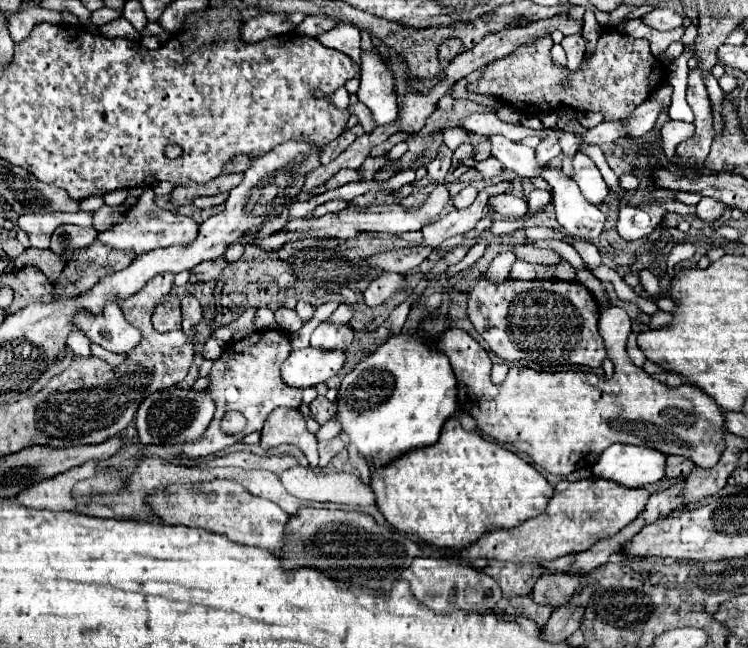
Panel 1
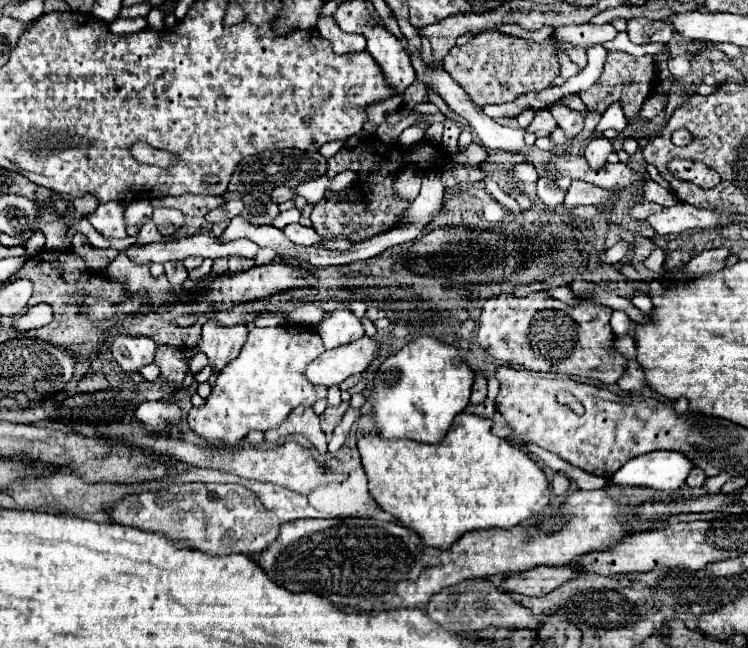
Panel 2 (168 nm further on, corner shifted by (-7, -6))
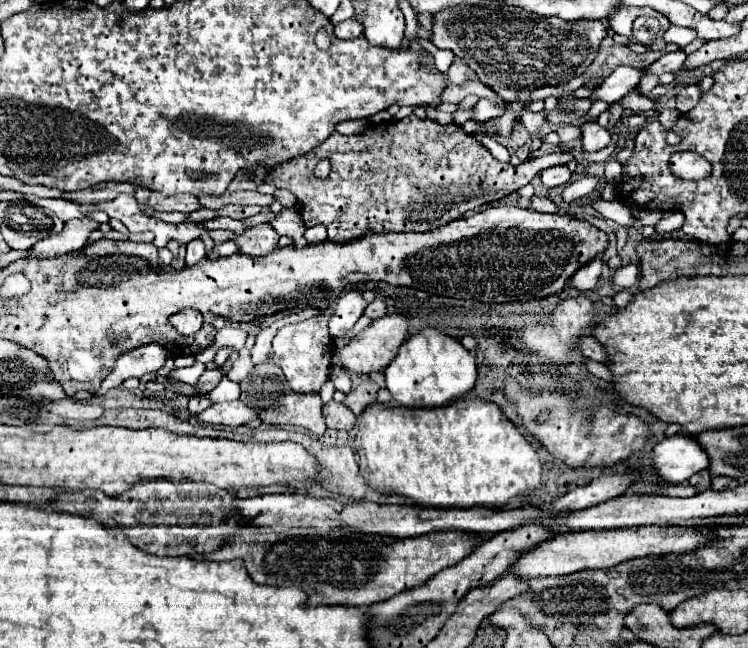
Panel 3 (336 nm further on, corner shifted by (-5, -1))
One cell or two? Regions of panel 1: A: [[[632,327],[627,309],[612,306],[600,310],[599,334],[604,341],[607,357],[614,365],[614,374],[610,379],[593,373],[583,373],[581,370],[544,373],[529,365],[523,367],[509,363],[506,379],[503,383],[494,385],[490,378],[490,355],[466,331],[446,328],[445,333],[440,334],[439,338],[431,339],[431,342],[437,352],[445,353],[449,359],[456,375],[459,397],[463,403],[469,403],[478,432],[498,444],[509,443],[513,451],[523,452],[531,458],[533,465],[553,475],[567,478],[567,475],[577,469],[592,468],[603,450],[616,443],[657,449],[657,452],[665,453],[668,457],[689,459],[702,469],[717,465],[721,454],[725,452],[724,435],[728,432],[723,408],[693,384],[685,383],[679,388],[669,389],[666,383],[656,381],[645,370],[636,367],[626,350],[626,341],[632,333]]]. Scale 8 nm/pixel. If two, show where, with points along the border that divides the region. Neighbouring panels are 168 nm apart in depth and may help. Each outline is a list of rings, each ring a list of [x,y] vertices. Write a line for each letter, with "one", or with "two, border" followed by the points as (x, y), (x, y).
A: one

